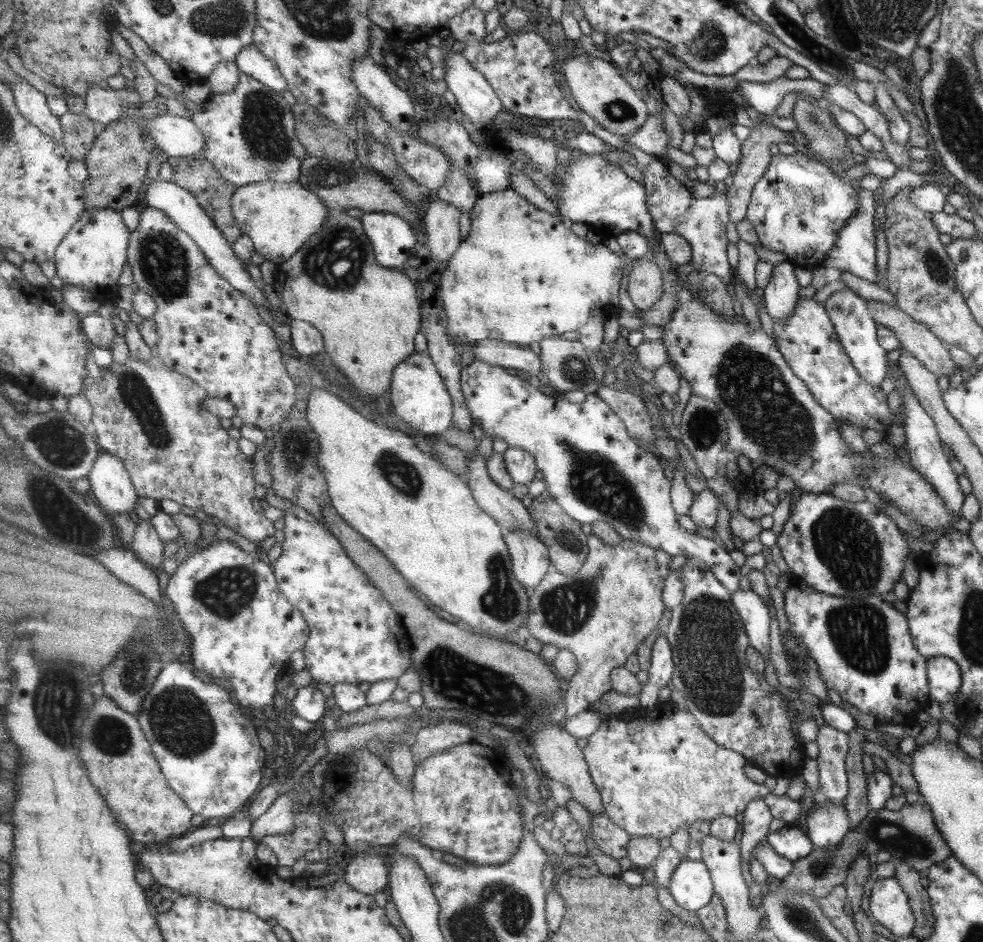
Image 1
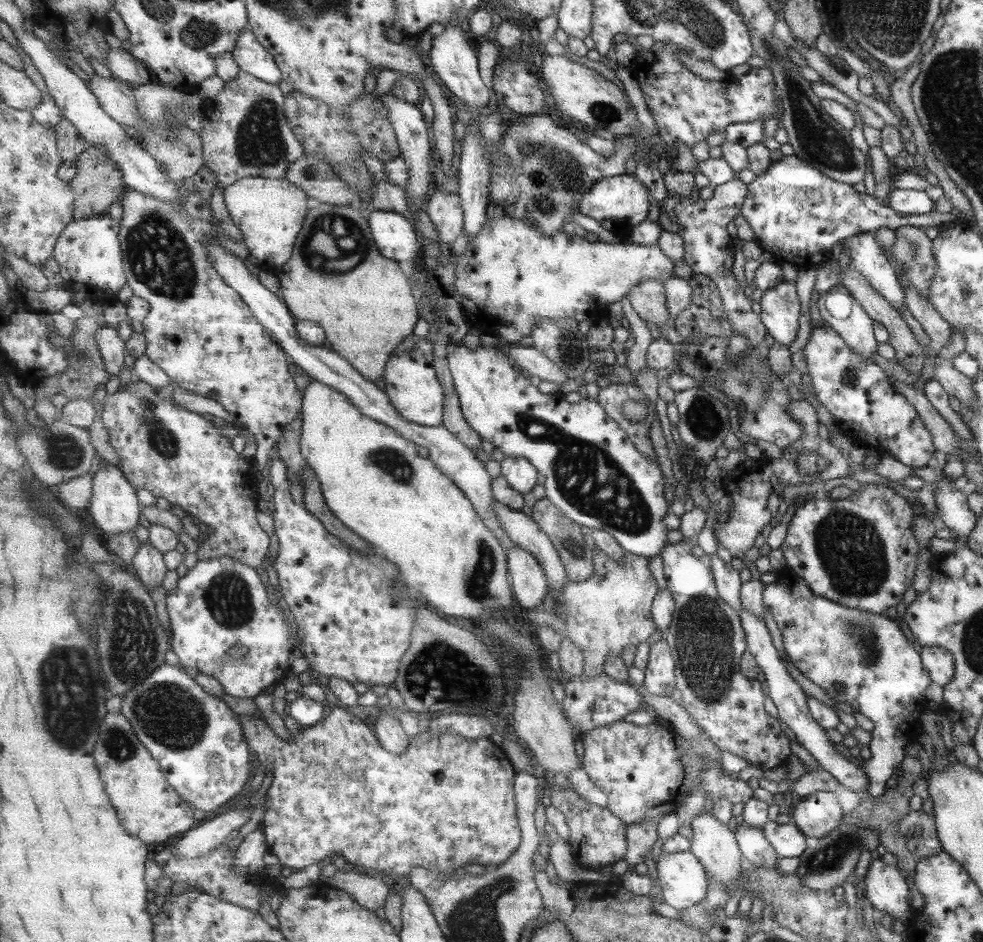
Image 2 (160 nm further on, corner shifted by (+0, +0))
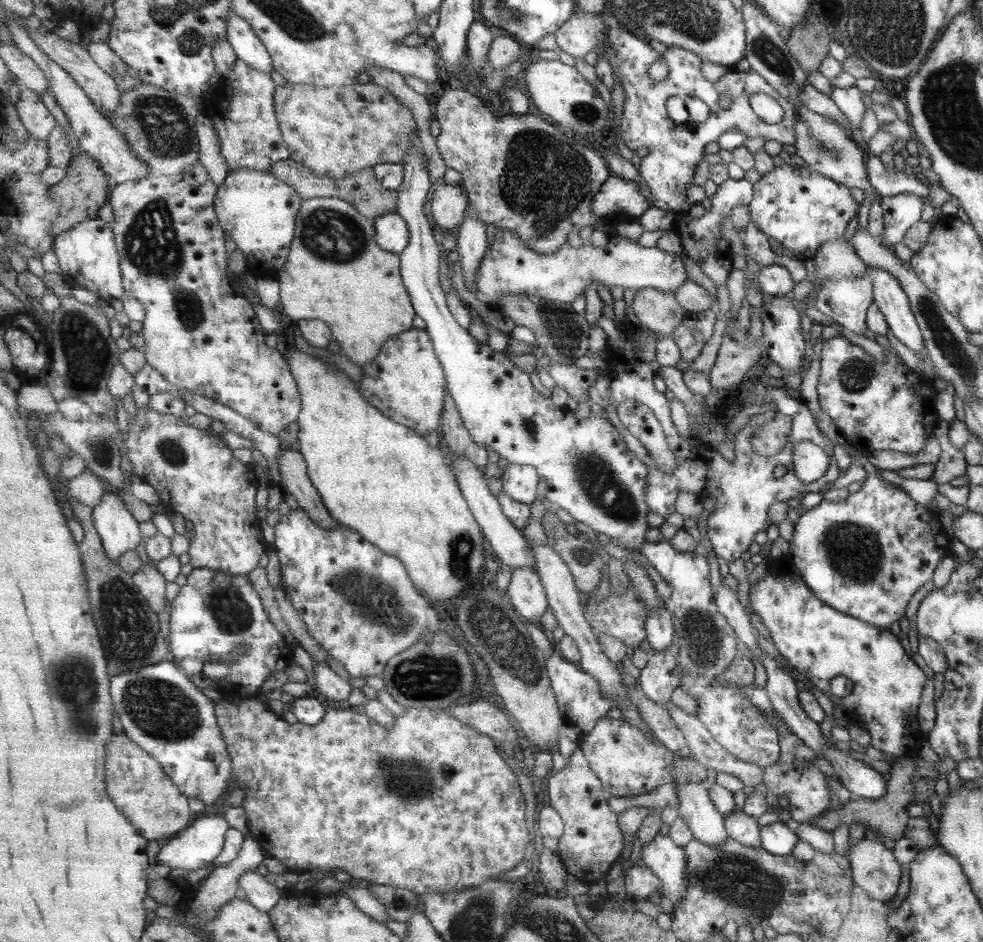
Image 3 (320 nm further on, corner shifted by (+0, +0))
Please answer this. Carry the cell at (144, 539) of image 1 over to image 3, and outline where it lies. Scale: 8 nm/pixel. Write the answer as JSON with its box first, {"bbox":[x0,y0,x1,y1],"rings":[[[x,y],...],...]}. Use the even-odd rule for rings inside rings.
{"bbox":[133,562,167,614],"rings":[[[152,562],[150,566],[145,564],[137,575],[133,576],[134,583],[139,587],[143,597],[149,602],[149,606],[155,614],[163,612],[167,606],[165,599],[165,588],[167,588],[167,579],[161,575],[157,564]]]}

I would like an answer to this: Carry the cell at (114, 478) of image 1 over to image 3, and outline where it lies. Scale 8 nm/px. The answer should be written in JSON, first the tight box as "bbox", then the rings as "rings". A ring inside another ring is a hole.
{"bbox":[93,490,145,562],"rings":[[[106,490],[101,504],[93,509],[93,520],[101,536],[106,555],[117,562],[128,550],[145,542],[139,521],[125,507],[125,500],[112,490]]]}

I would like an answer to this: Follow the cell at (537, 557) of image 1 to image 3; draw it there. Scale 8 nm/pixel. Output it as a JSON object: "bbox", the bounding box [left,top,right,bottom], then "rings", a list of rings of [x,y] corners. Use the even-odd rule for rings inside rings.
{"bbox":[505,568,548,626],"rings":[[[532,568],[511,570],[511,578],[505,589],[513,608],[533,626],[544,616],[548,606],[547,595],[540,577]]]}

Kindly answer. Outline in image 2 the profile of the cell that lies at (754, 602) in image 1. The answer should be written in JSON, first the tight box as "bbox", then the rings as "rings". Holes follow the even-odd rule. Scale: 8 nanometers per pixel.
{"bbox":[740,608,867,795],"rings":[[[746,608],[740,610],[740,625],[744,629],[744,636],[747,640],[747,652],[755,659],[763,672],[765,684],[767,684],[767,696],[771,698],[777,716],[787,726],[788,733],[816,760],[819,769],[823,769],[837,781],[839,786],[844,786],[848,791],[867,795],[867,775],[862,771],[858,761],[851,762],[840,753],[839,747],[827,739],[825,729],[821,728],[808,711],[806,705],[806,694],[801,691],[799,684],[787,673],[782,660],[779,658],[767,628],[763,620],[753,616]]]}

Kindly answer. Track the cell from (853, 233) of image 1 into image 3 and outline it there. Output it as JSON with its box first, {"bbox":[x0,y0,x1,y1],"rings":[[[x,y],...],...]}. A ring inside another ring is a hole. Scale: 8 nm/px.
{"bbox":[868,266,924,354],"rings":[[[874,266],[868,268],[873,285],[872,304],[883,315],[891,334],[903,346],[919,354],[924,348],[924,339],[908,304],[908,295],[888,271]]]}

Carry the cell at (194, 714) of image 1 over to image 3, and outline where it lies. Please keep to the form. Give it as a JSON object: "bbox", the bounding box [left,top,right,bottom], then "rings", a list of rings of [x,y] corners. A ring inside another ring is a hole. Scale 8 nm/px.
{"bbox":[111,658,233,804],"rings":[[[173,658],[111,677],[112,699],[123,731],[163,765],[163,770],[182,793],[189,798],[202,800],[205,804],[213,804],[225,792],[229,780],[233,779],[231,751],[228,750],[217,720],[215,701],[207,698],[191,682]]]}

